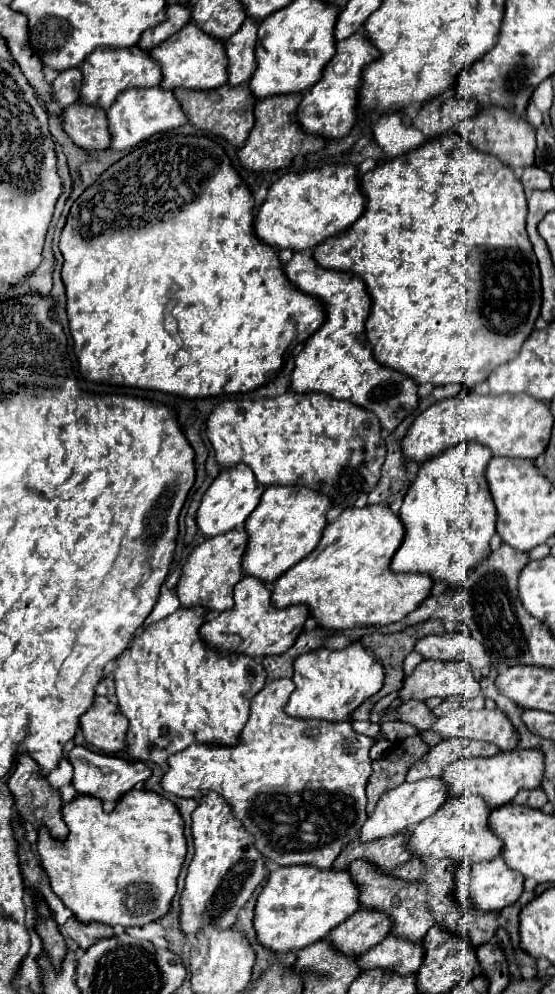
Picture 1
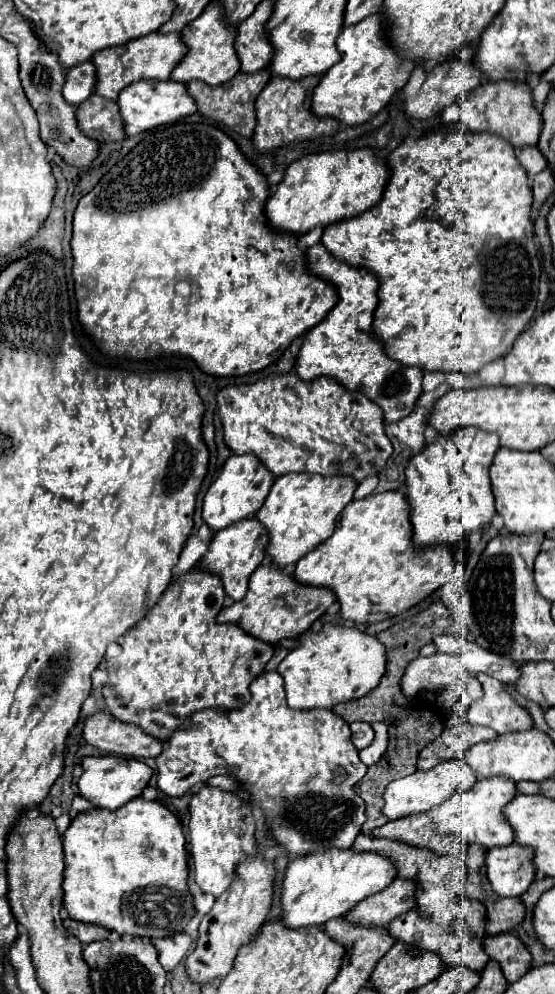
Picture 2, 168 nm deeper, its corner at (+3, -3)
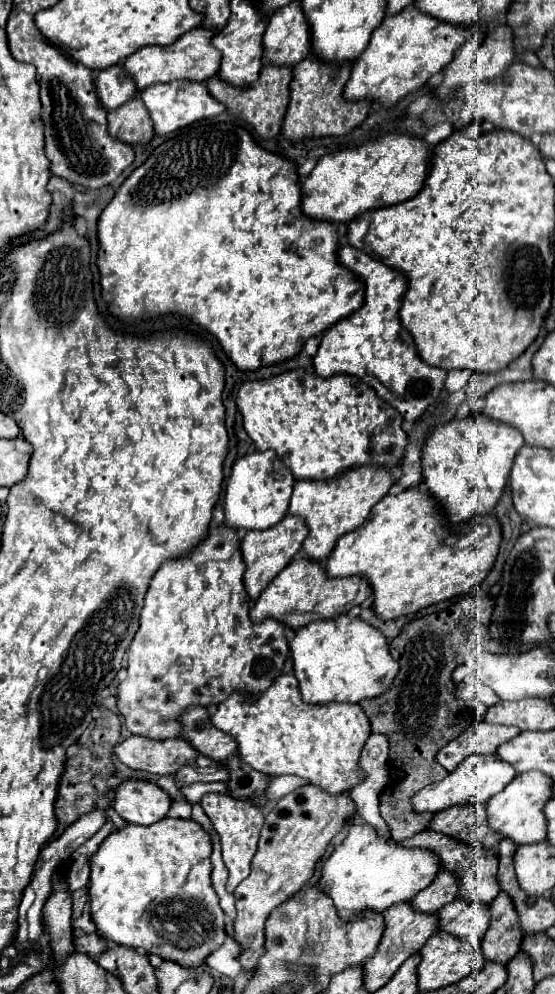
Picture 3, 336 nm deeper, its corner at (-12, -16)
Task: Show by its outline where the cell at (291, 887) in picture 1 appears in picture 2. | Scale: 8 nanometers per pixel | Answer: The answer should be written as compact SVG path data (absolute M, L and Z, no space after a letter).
M328 849L324 853L316 853L316 855L306 855L306 857L298 857L292 859L284 871L284 879L282 879L282 891L280 891L280 923L284 923L284 927L288 929L302 929L302 927L312 927L312 925L322 925L328 919L336 919L342 917L346 911L350 911L356 903L360 903L362 899L382 891L384 887L388 887L396 877L394 865L388 863L386 857L378 855L378 853L354 853L352 849Z

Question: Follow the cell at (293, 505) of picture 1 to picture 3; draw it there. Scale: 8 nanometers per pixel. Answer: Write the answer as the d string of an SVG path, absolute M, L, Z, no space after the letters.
M359 466L359 468L351 468L345 472L345 476L339 476L339 478L331 478L329 482L327 480L297 480L295 486L293 486L293 496L291 496L291 502L289 502L289 514L295 514L295 516L303 516L307 526L309 526L309 536L305 538L303 542L303 552L313 558L313 560L323 560L325 556L331 554L331 550L335 548L337 540L345 534L345 532L351 532L355 530L359 524L363 524L363 520L369 516L371 508L375 502L379 502L381 498L387 496L389 488L393 484L393 478L391 478L391 470L389 468L381 468L381 466Z

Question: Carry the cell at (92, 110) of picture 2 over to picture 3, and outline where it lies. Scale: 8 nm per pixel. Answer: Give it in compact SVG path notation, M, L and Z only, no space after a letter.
M139 96L129 100L121 108L111 110L107 120L109 120L109 134L131 146L147 144L155 134L151 116L147 116L147 108L143 108L143 100Z

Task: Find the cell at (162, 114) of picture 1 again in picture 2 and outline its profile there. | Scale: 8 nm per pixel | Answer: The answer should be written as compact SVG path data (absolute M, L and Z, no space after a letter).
M172 81L130 83L128 87L124 87L124 91L120 91L118 107L120 107L120 115L124 119L126 137L134 137L142 131L174 123L182 117L196 113L196 105L194 105L192 97L186 93L186 85L184 83L172 83Z

